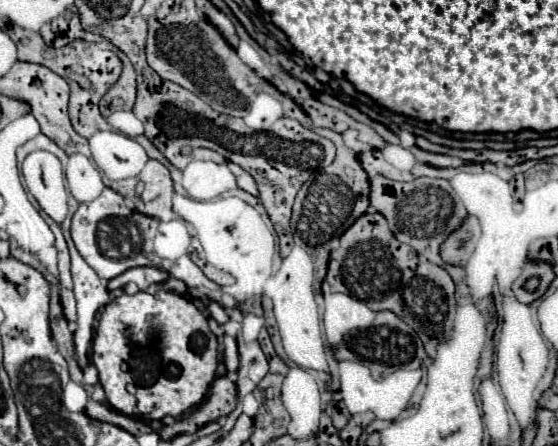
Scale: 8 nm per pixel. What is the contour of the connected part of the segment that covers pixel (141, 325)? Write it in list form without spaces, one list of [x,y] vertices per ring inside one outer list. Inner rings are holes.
[[[168,290],[156,292],[136,292],[120,294],[110,302],[102,316],[92,342],[92,364],[98,370],[100,384],[106,392],[106,400],[118,412],[142,418],[142,420],[162,420],[164,416],[180,416],[190,406],[198,404],[216,374],[218,340],[208,328],[204,314],[184,296]]]

